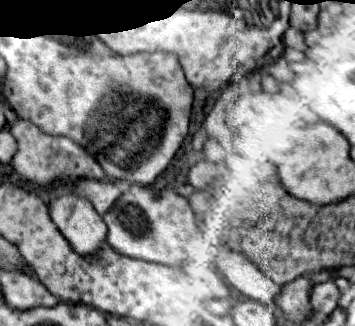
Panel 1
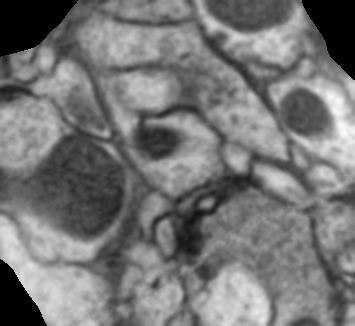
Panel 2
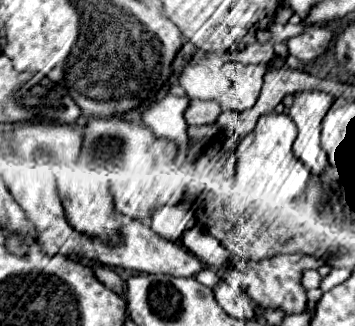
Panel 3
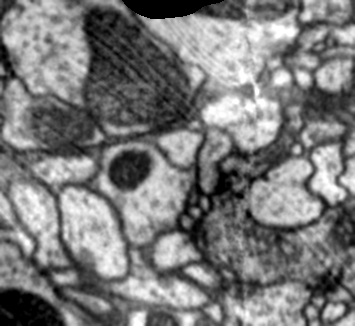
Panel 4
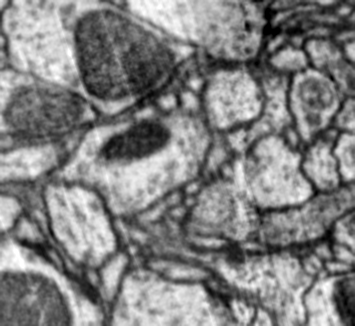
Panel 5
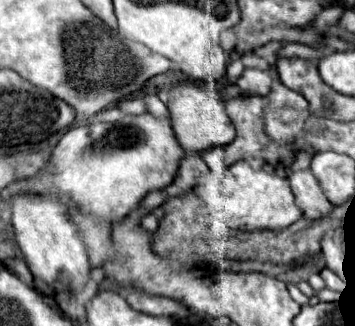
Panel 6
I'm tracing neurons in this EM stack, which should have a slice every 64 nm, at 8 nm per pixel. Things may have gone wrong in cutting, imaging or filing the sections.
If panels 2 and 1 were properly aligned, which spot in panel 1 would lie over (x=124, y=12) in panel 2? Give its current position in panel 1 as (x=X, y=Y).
(x=9, y=253)

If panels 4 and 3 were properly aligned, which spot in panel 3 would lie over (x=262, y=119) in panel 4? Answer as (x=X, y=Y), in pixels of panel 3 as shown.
(x=241, y=84)

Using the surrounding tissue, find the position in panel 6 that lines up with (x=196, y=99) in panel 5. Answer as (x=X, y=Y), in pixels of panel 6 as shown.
(x=166, y=110)

